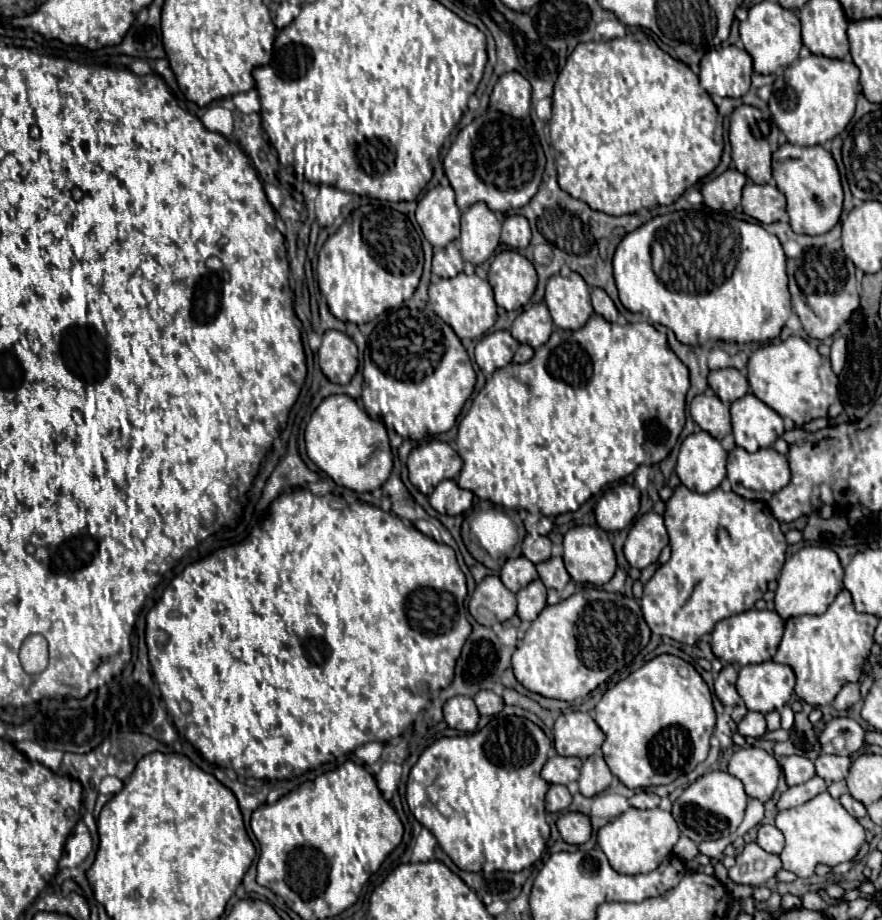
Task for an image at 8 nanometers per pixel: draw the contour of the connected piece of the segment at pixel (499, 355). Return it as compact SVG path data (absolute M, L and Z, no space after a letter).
M507 330L491 332L483 336L475 346L477 366L485 372L485 376L491 376L495 370L507 366L513 360L517 346L519 342Z

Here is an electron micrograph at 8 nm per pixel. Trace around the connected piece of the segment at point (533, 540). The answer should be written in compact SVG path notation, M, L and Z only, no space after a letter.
M527 534L527 538L523 540L521 550L523 550L525 558L529 558L533 564L539 564L539 562L551 558L551 540L547 536Z

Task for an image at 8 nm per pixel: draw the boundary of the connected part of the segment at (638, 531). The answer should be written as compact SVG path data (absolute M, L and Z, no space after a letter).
M657 512L643 514L629 530L625 542L625 558L633 568L647 568L657 562L661 550L669 544L663 516Z

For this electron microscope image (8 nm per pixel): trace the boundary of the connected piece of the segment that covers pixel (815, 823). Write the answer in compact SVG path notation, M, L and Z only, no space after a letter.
M827 792L801 806L781 810L775 824L785 836L785 848L781 852L783 870L789 870L801 878L813 876L817 864L835 866L841 862L849 862L865 842L863 826L839 804L839 800L831 798Z

